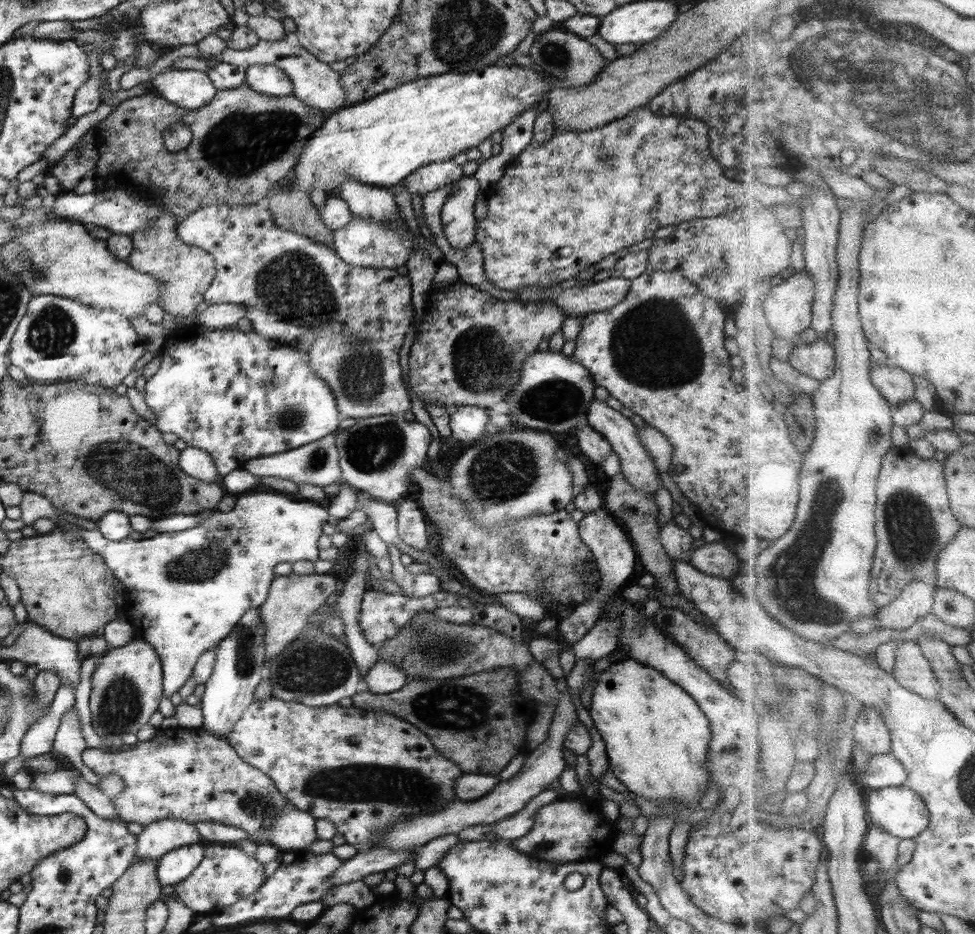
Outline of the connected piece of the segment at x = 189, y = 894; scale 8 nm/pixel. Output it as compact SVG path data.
M218 843L204 848L204 858L198 868L180 883L175 884L176 889L168 896L182 902L198 916L211 917L214 913L222 912L223 907L230 906L256 892L265 880L262 863L248 856L240 847Z

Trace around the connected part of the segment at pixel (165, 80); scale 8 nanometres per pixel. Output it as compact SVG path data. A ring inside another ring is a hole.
M169 68L154 76L151 83L162 98L188 110L206 106L218 92L208 73L200 70Z

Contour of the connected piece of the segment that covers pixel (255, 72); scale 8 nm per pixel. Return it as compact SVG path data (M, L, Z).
M273 64L248 66L245 68L245 82L260 94L283 97L292 95L290 78Z

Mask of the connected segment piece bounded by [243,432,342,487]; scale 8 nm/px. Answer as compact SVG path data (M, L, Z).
M336 432L323 436L320 440L306 444L301 448L291 449L287 452L277 453L271 456L254 457L244 464L243 468L257 478L263 476L276 476L284 480L292 480L298 484L312 484L312 486L328 486L342 481L342 471L339 466L338 450L335 446Z

